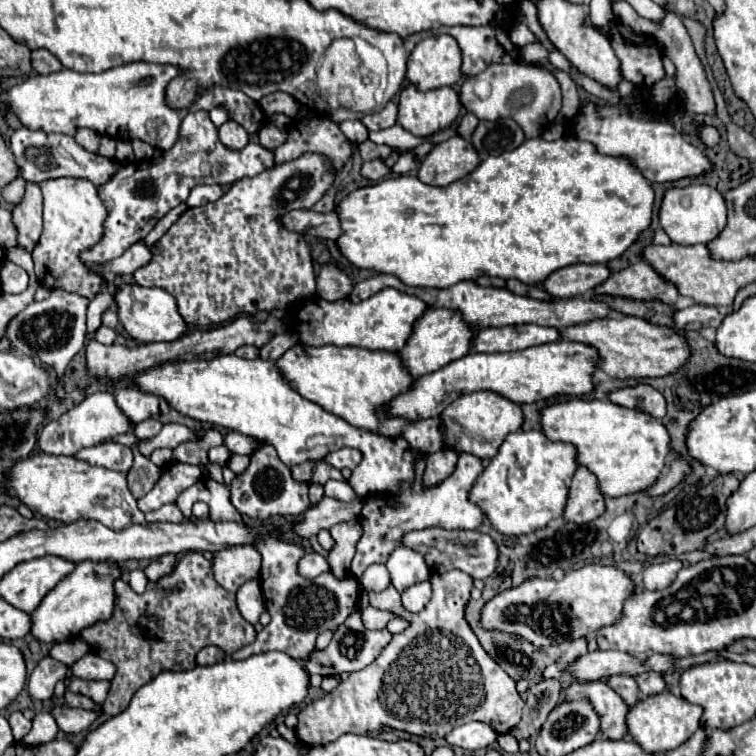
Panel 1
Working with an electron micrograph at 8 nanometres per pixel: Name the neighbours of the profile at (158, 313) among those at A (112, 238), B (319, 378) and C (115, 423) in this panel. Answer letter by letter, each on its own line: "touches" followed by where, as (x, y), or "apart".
A: apart
B: apart
C: apart

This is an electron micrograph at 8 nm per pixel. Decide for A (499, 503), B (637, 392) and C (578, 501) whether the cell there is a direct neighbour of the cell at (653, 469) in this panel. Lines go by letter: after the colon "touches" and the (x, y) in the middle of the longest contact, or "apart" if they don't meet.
A: touches (561, 441)
B: touches (632, 409)
C: touches (595, 476)

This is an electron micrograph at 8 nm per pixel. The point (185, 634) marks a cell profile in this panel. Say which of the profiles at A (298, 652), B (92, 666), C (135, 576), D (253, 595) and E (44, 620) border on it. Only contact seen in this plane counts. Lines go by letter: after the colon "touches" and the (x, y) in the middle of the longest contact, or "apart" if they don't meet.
A: touches (243, 645)
B: touches (108, 661)
C: touches (134, 590)
D: touches (240, 612)
E: touches (112, 610)

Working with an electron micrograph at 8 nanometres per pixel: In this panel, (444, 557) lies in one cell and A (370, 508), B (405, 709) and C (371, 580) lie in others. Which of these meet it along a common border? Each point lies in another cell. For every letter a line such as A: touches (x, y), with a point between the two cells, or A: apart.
A: touches (438, 527)
B: touches (453, 569)
C: apart

